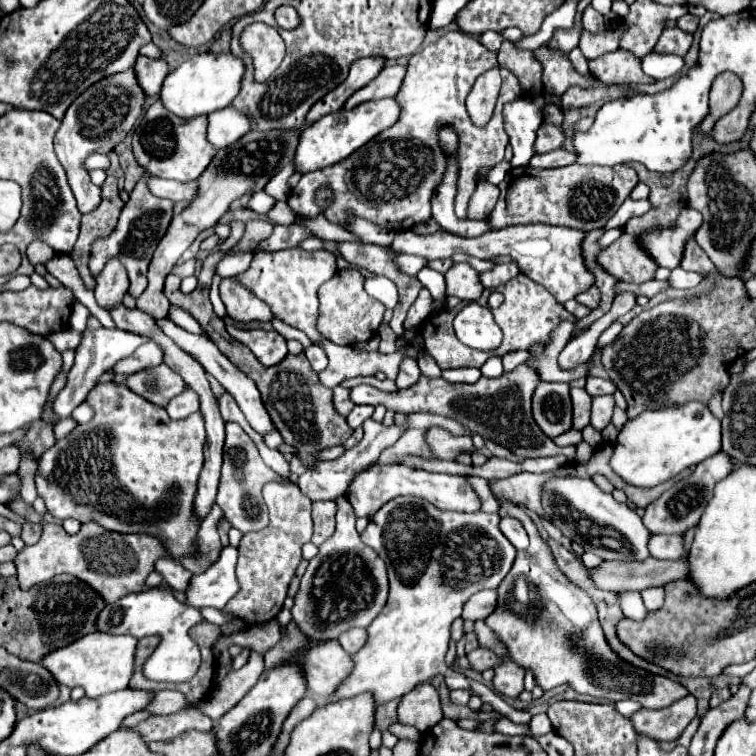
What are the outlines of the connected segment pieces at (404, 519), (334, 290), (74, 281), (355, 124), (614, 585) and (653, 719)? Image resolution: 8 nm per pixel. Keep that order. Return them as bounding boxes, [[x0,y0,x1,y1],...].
[[331,497,517,705],[317,267,385,345],[45,255,115,329],[293,99,399,175],[585,561,689,591],[631,695,697,741]]

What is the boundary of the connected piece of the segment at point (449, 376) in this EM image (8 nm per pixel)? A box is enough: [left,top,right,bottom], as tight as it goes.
[443,369,481,383]

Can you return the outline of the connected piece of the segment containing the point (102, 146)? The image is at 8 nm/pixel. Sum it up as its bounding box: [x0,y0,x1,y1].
[55,69,145,213]

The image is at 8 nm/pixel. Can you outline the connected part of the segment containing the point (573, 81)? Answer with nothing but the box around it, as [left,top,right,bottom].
[533,45,597,97]

